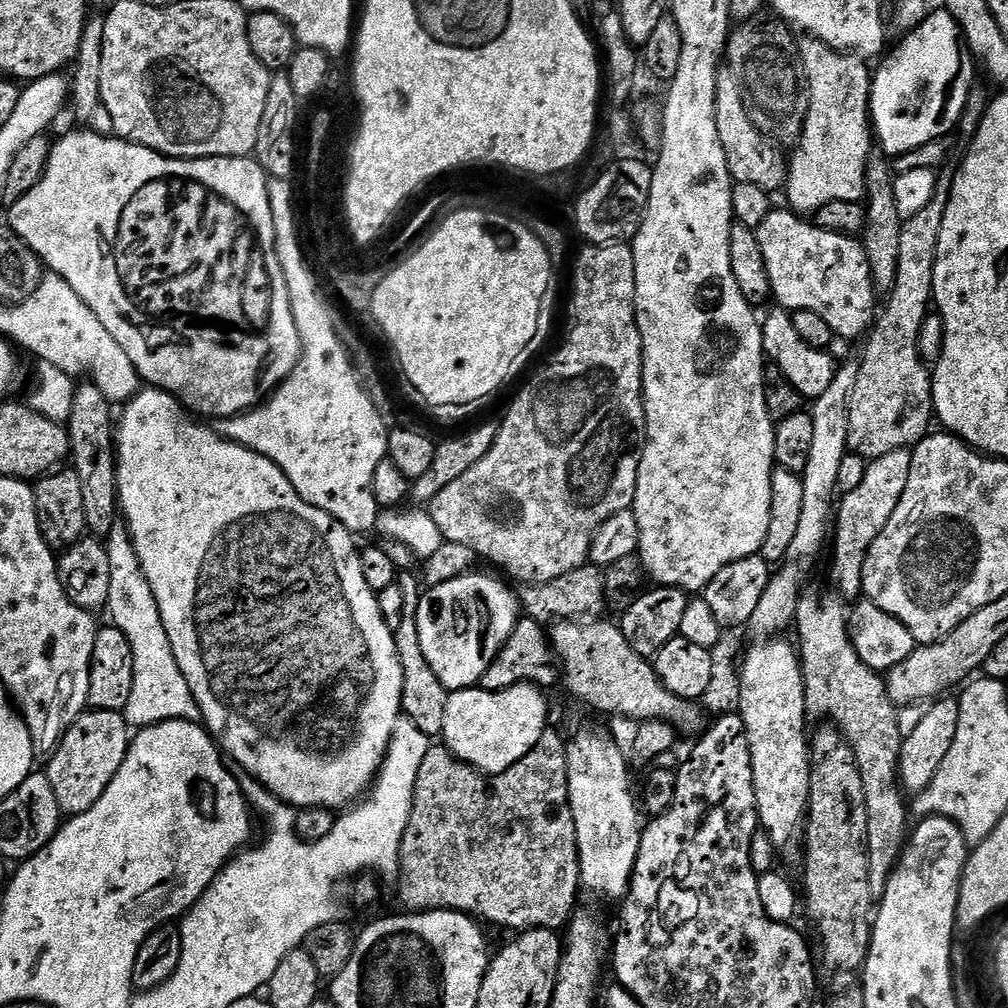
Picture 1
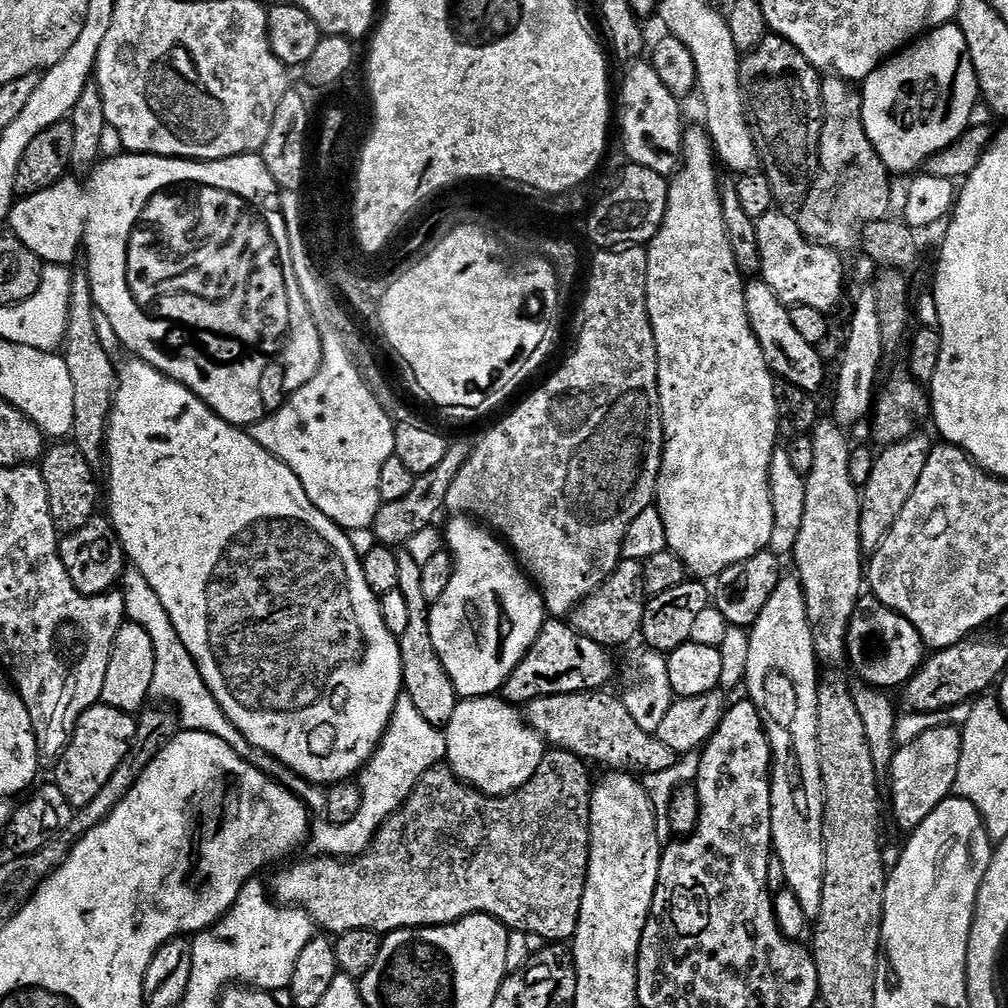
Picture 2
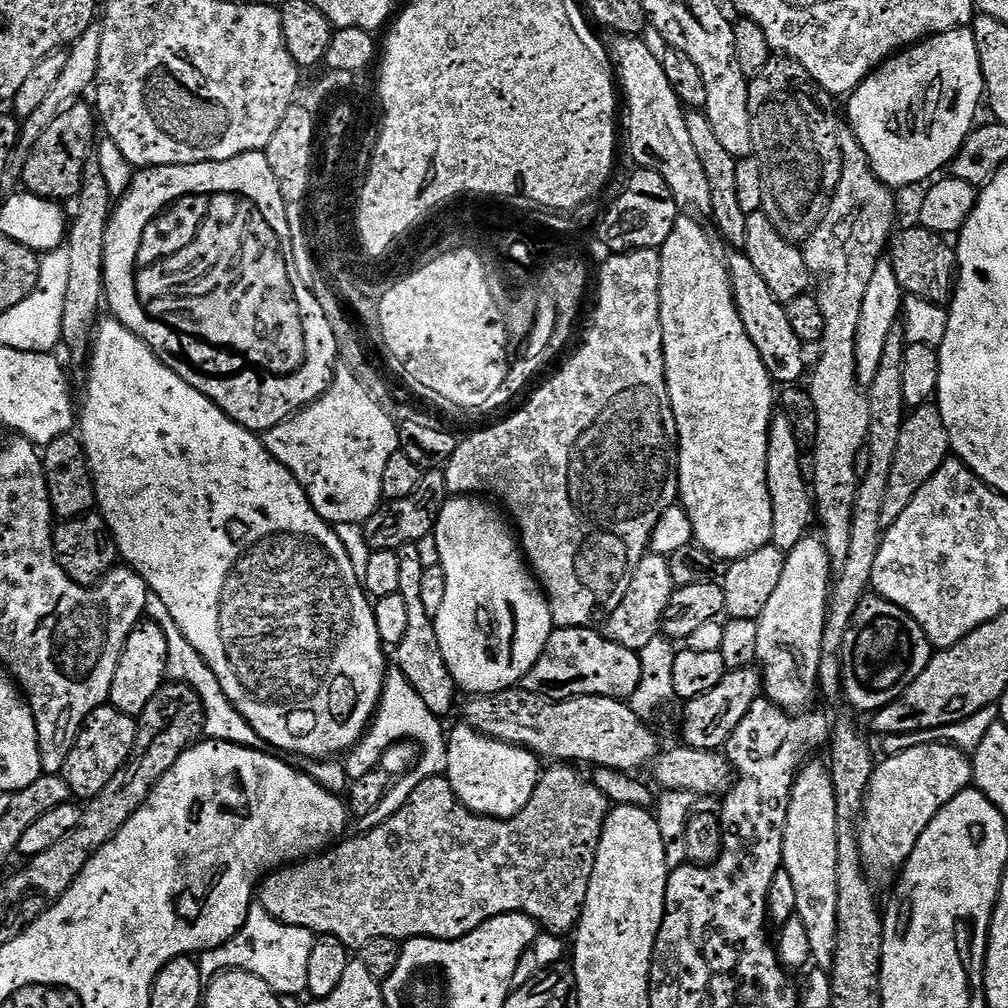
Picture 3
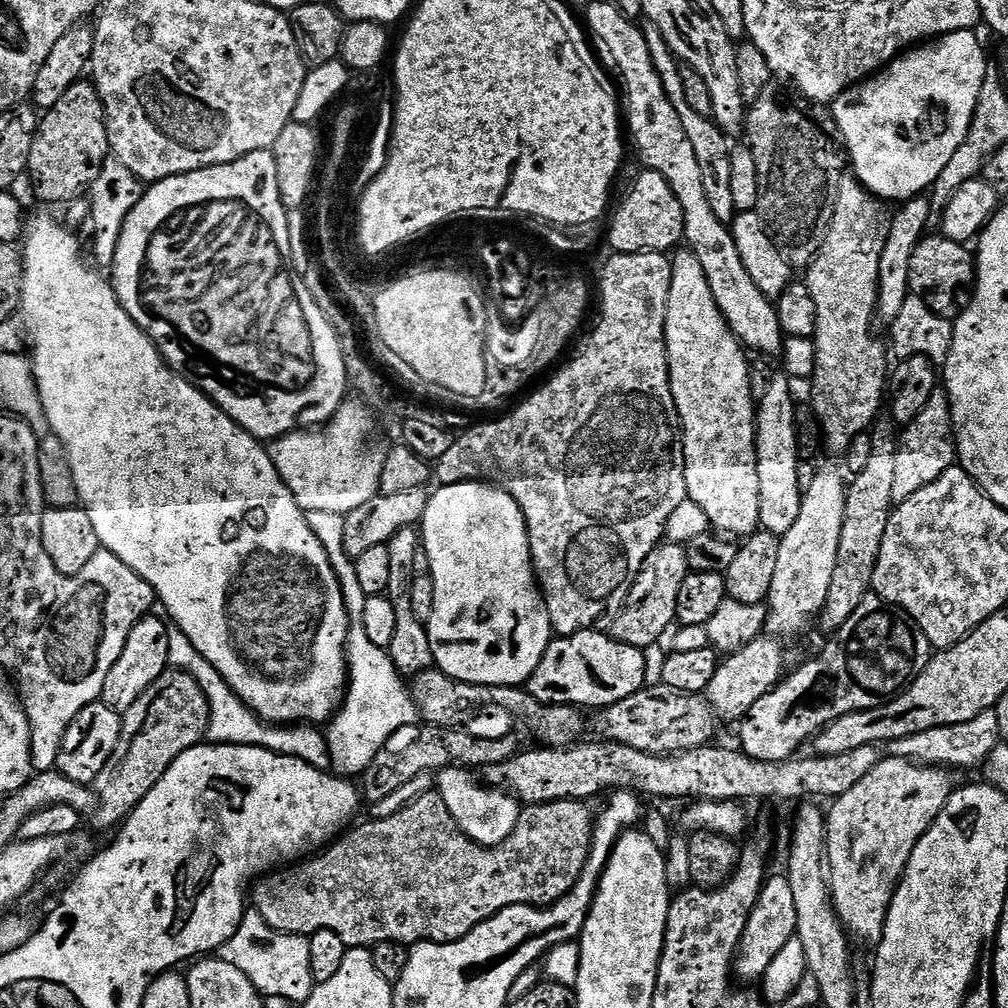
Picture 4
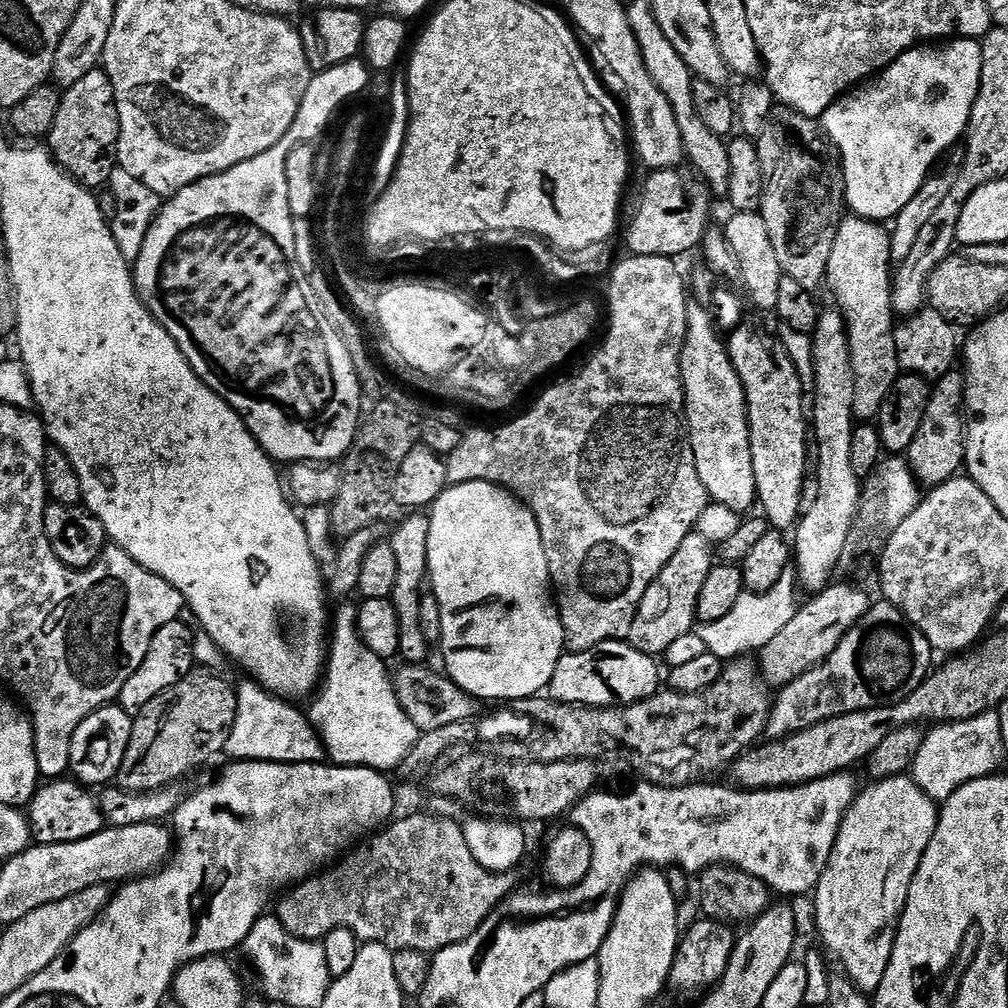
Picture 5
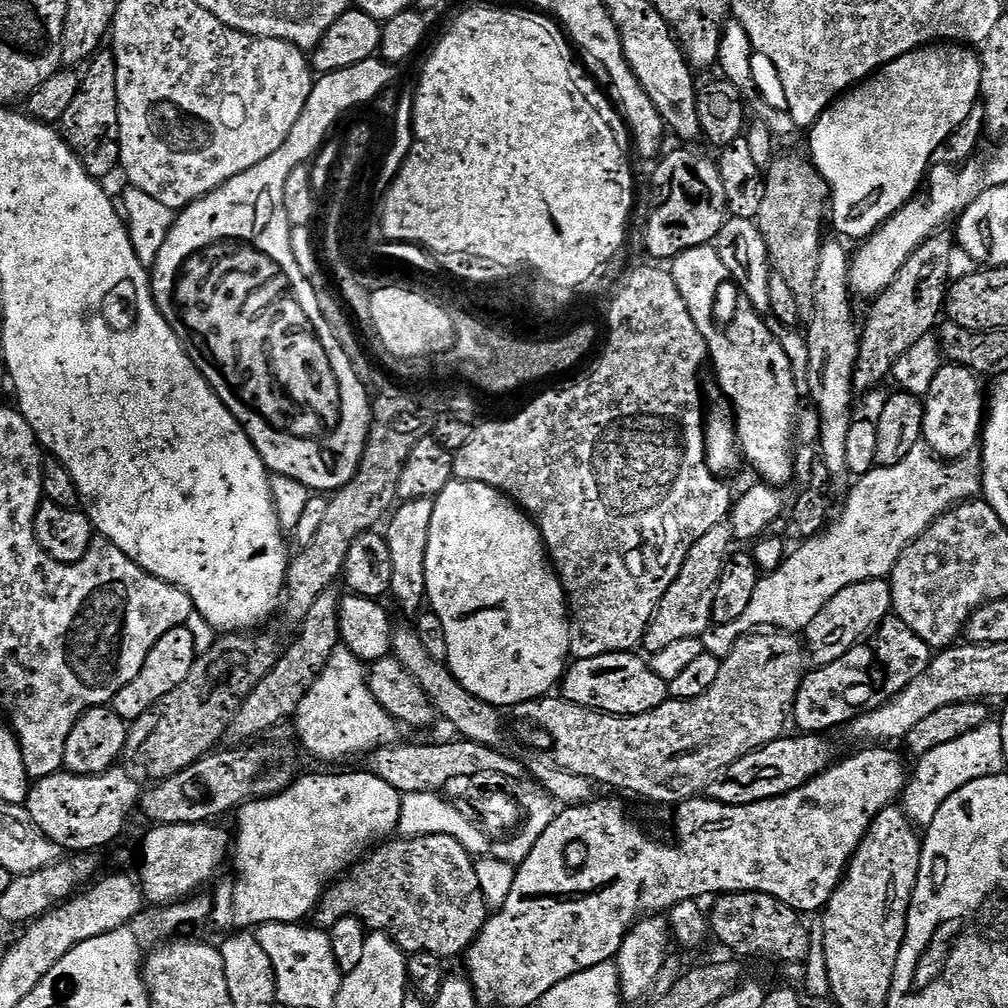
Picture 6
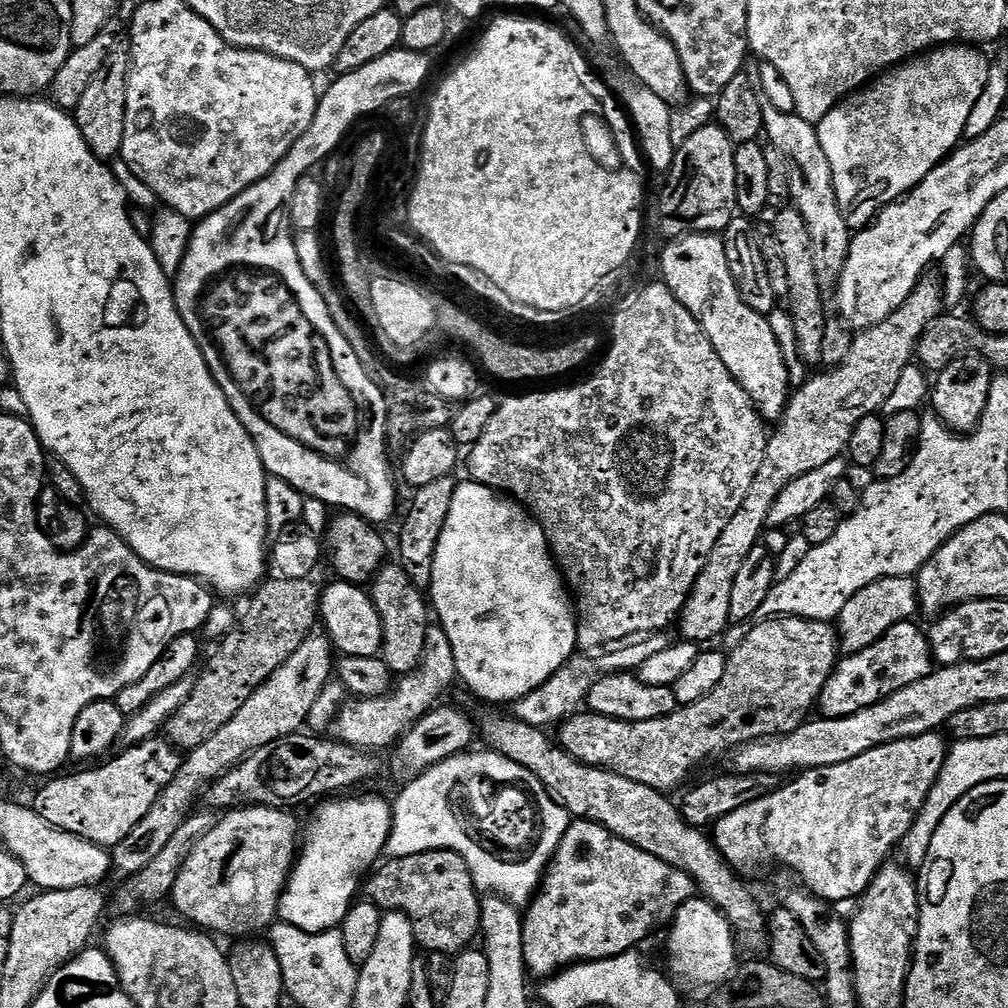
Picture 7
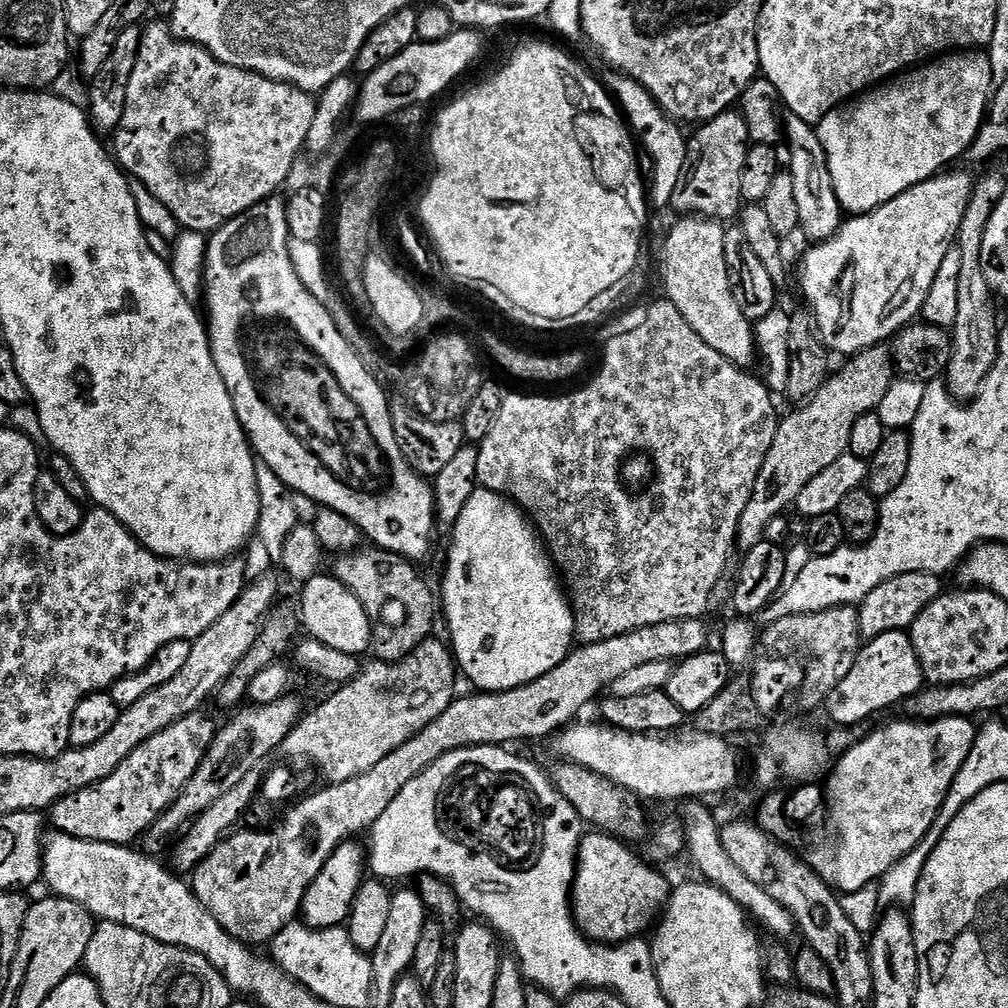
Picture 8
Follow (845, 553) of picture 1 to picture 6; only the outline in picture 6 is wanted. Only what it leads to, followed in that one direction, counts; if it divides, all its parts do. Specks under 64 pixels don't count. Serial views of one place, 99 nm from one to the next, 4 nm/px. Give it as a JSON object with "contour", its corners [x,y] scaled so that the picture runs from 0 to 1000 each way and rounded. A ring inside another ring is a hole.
{"contour":[[[938,360],[927,374],[926,381],[917,397],[917,431],[916,439],[920,440],[930,452],[938,456],[955,456],[963,453],[964,447],[969,447],[974,437],[978,420],[978,381],[974,378],[973,370],[967,369],[953,361]]]}

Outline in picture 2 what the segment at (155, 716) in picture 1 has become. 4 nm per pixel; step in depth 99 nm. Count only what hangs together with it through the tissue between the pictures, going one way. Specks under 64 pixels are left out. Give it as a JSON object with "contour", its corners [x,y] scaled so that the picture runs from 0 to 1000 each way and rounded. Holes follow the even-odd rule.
{"contour":[[[128,563],[121,572],[121,586],[123,588],[123,609],[130,618],[141,621],[145,629],[149,629],[149,637],[153,639],[153,673],[149,676],[149,691],[152,695],[163,700],[170,700],[178,714],[188,726],[203,726],[212,728],[212,732],[220,732],[228,744],[236,747],[241,754],[247,754],[254,762],[266,764],[271,761],[272,755],[268,748],[250,742],[244,732],[220,708],[220,700],[208,688],[188,645],[181,641],[181,633],[177,633],[177,625],[173,625],[173,617],[169,617],[169,609],[165,609],[165,601],[161,601],[161,593],[153,589],[153,581],[141,573],[135,563]]]}

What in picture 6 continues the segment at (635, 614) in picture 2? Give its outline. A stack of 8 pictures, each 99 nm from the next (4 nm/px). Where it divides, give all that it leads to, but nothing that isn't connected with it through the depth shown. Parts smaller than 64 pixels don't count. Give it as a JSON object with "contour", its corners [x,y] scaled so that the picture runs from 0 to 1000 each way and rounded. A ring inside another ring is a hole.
{"contour":[[[715,522],[708,526],[700,526],[692,538],[683,547],[681,558],[673,569],[673,573],[661,587],[638,633],[637,643],[646,649],[653,645],[661,645],[669,637],[677,637],[677,633],[694,633],[703,623],[707,622],[706,606],[710,600],[710,586],[714,581],[718,565],[722,563],[727,551],[726,528],[722,522]]]}

